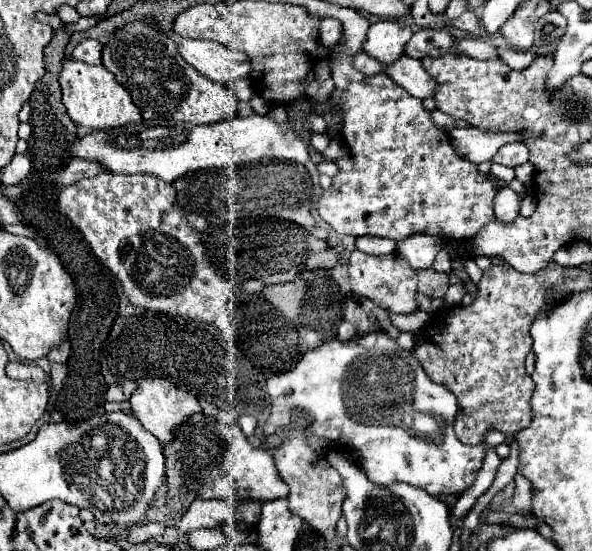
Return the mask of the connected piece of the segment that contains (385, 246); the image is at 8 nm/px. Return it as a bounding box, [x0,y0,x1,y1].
[355,236,395,256]

